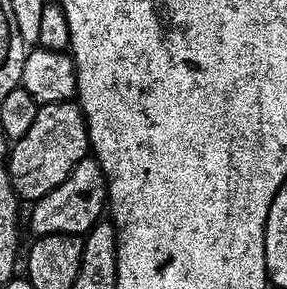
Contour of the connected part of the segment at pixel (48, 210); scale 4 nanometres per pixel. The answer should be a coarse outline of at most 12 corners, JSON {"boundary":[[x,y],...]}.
{"boundary":[[86,157],[32,204],[34,236],[84,236],[107,207],[105,174]]}

